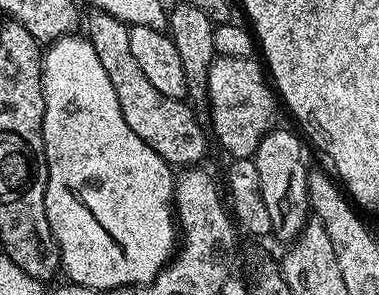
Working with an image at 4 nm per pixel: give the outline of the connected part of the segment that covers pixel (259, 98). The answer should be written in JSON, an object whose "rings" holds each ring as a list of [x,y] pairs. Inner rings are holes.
{"rings":[[[218,56],[212,62],[212,67],[208,73],[206,102],[207,105],[212,105],[213,131],[211,130],[211,133],[214,135],[214,138],[214,133],[216,133],[216,138],[220,141],[221,148],[228,153],[227,157],[229,159],[252,158],[256,153],[258,144],[262,144],[262,140],[274,126],[272,117],[276,114],[276,102],[278,106],[278,98],[274,93],[273,87],[270,85],[269,79],[266,77],[265,67],[259,61],[256,63],[256,61],[255,57],[235,58],[234,56],[226,56],[222,58]]]}

